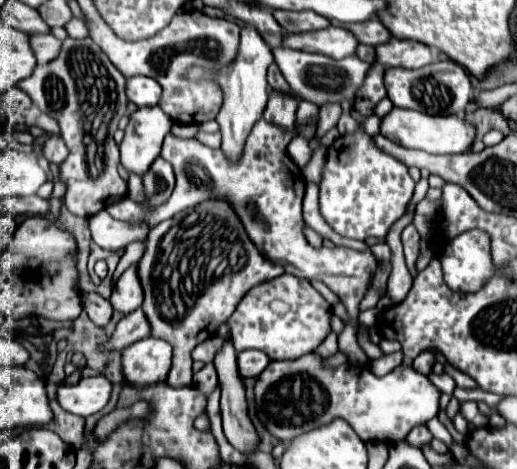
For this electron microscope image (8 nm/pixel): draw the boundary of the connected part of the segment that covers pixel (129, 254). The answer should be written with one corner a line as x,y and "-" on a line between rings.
135,241
135,243
131,243
131,245
125,249
125,253
123,253
123,257
121,257
121,261
119,261
119,265
117,265
117,269
115,269
113,274
112,286
116,284
119,275
121,275
123,271
127,271
129,267
133,267
133,265
141,259
141,255
143,255
143,241

